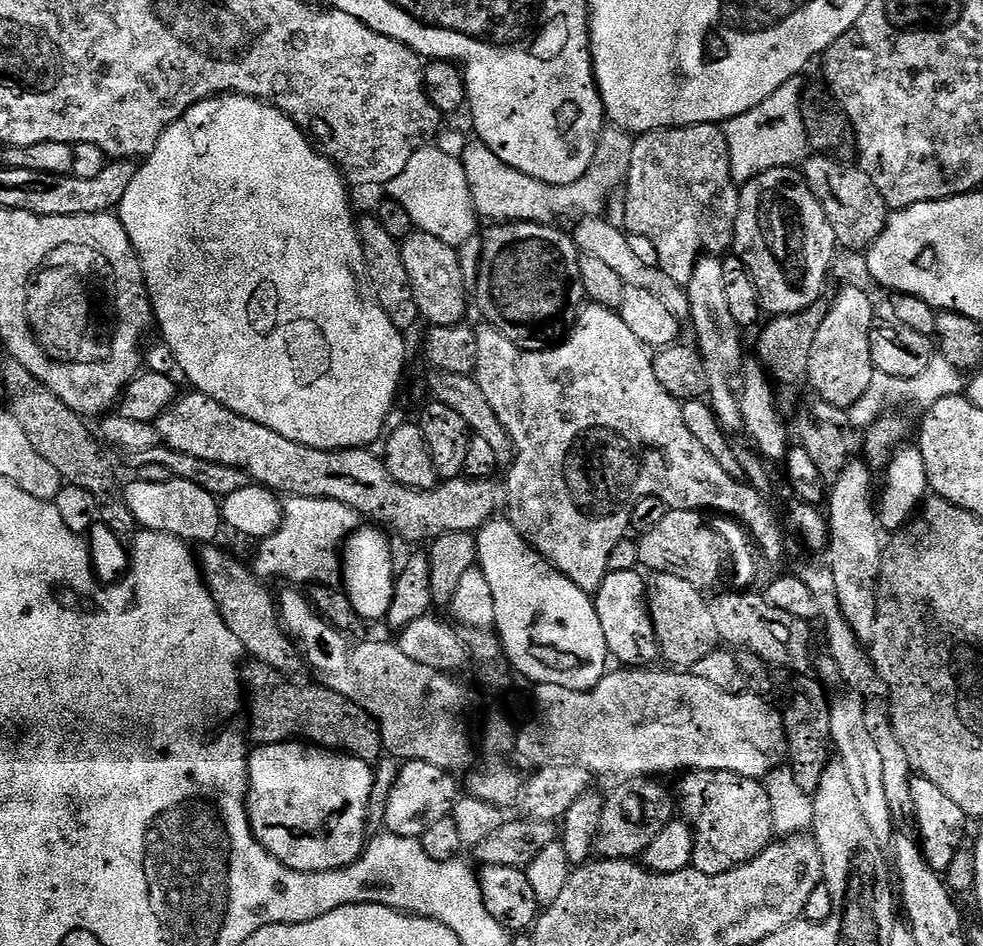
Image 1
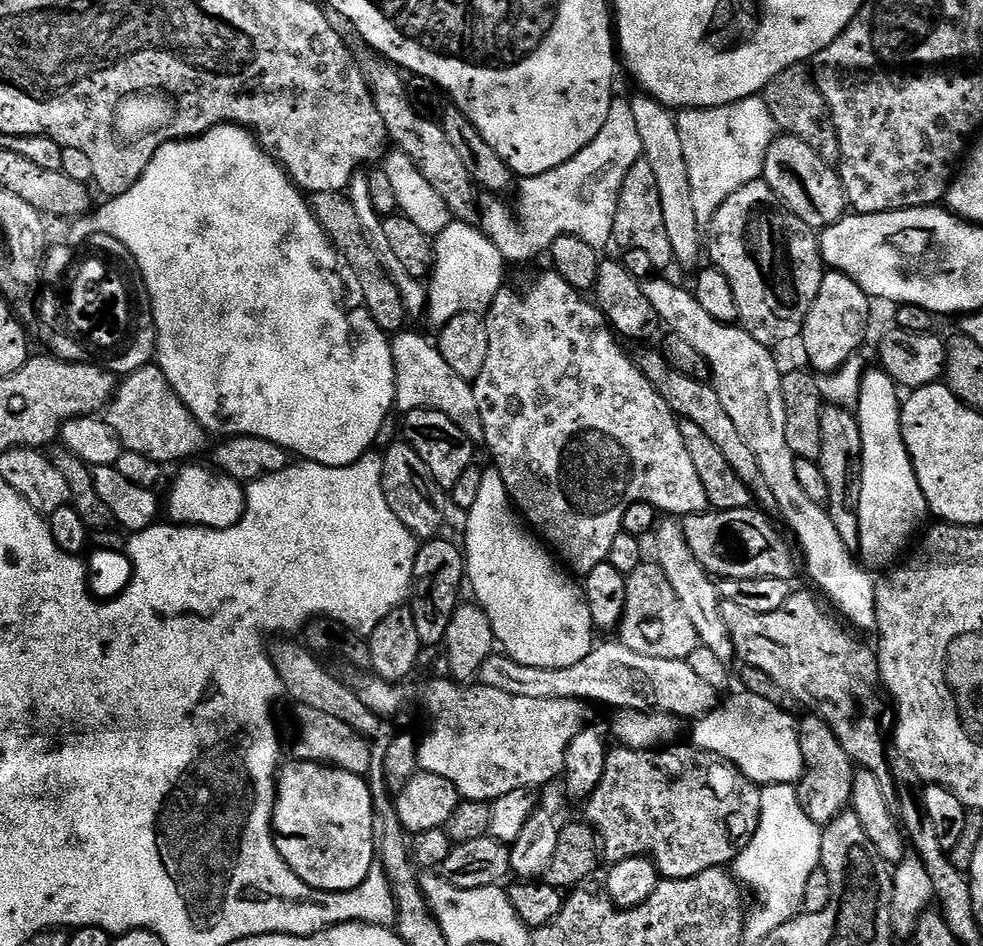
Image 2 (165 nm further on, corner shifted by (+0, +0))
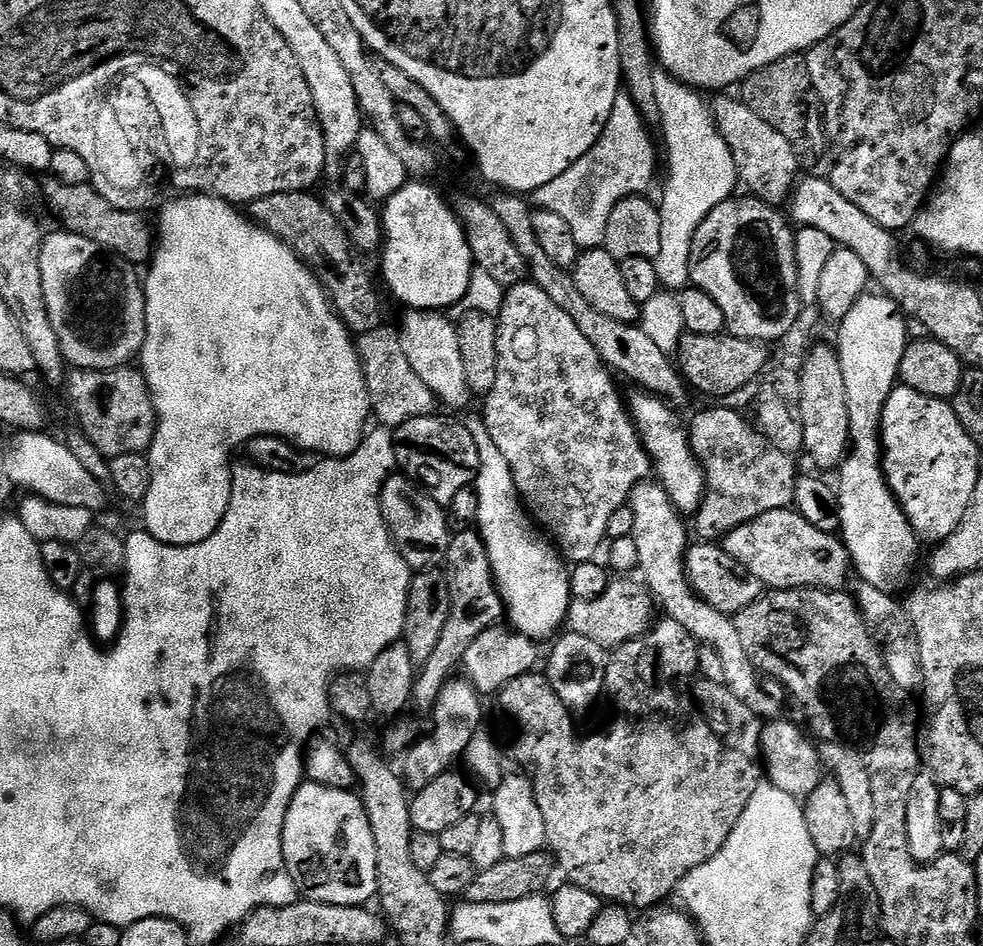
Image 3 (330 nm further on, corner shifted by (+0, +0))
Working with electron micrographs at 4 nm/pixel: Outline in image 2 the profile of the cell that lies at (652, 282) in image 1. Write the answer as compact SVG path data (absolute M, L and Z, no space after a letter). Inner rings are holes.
M653 278L643 281L644 293L650 301L650 306L658 310L658 318L661 325L671 335L683 338L689 346L694 346L712 371L710 383L712 388L721 399L722 406L726 409L726 414L733 419L734 426L741 432L742 438L750 450L754 451L758 464L762 469L762 474L766 477L766 484L770 486L771 493L774 494L776 508L784 516L787 526L794 532L793 537L799 546L802 560L806 562L806 572L811 580L830 598L831 602L848 618L847 623L853 629L875 631L877 624L877 604L876 586L873 575L859 561L852 556L842 538L839 537L838 530L834 527L834 522L830 518L827 509L807 497L805 490L799 485L794 466L797 459L790 449L790 444L786 439L786 406L785 396L782 394L782 367L778 361L772 357L773 349L769 345L758 342L758 338L751 336L748 331L736 324L723 324L718 322L698 302L695 291L679 288L676 284L671 284L668 280Z

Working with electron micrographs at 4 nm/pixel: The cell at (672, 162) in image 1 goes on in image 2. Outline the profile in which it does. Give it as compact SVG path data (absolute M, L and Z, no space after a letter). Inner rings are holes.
M641 158L630 166L626 178L622 182L622 190L618 198L618 210L614 214L614 230L612 239L617 249L637 248L643 250L654 262L657 270L673 267L674 257L670 250L670 238L666 238L666 222L662 222L662 202L658 186L654 182L654 170L650 162Z

